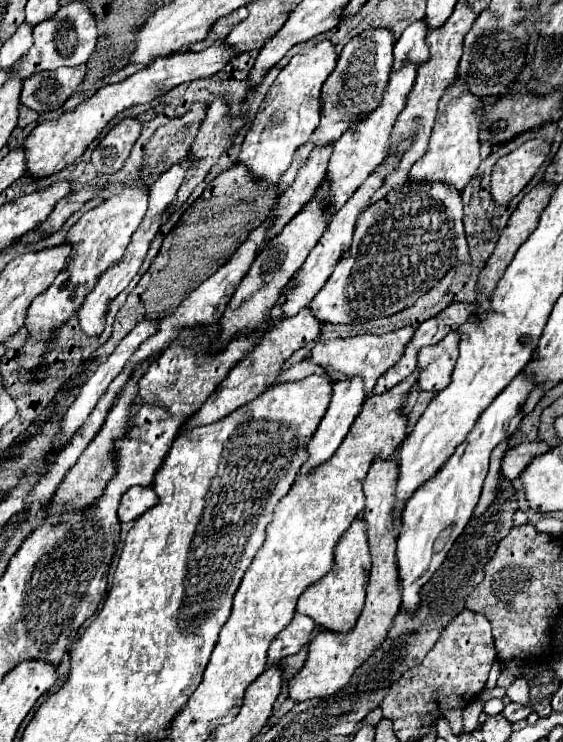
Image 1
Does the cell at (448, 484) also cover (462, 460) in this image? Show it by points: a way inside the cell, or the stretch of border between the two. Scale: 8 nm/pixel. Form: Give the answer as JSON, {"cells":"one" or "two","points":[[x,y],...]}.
{"cells":"one","points":[[450,485]]}

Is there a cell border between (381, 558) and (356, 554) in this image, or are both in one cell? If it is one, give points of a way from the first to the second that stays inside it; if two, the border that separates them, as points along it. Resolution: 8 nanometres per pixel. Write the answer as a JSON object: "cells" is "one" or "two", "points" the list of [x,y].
{"cells":"two","points":[[342,633],[349,632],[357,624],[365,604],[367,581],[369,571],[371,570],[371,556],[367,543],[367,525],[365,525],[362,516]]}

